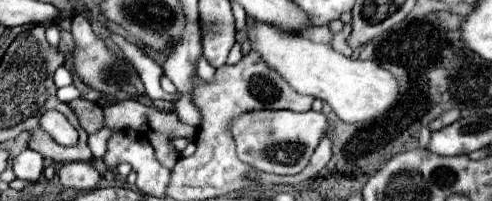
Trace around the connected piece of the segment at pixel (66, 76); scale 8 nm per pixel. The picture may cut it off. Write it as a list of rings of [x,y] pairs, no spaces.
[[[60,66],[54,73],[54,82],[57,88],[72,84],[73,77],[71,71],[65,66]]]

